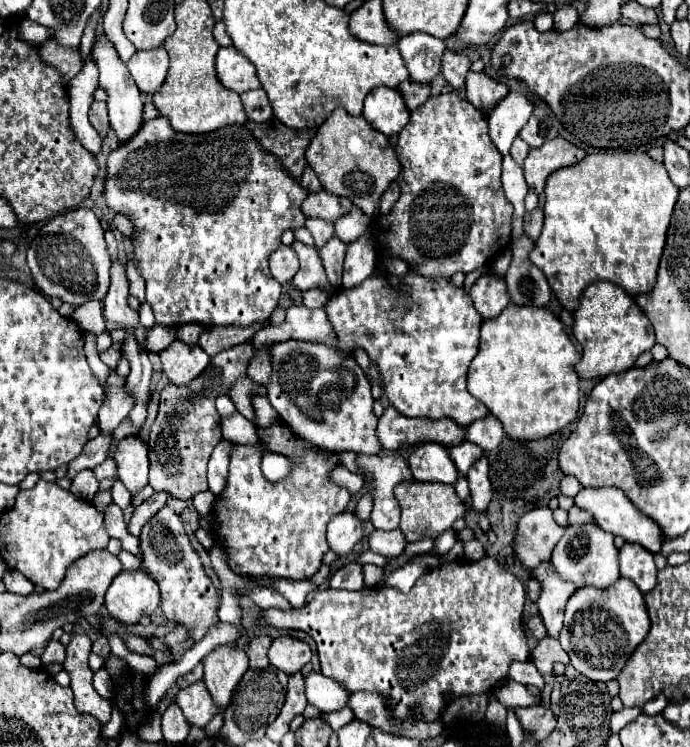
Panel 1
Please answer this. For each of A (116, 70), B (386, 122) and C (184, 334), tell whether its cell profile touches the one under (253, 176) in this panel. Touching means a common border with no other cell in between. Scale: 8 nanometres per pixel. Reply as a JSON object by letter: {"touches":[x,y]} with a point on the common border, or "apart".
{"A":{"touches":[132,134]},"B":"apart","C":{"touches":[190,323]}}

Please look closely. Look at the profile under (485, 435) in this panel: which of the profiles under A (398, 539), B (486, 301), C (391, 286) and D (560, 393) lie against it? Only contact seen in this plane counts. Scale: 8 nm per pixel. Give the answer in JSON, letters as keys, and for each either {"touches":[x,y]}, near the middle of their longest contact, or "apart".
{"A":"apart","B":"apart","C":{"touches":[477,419]},"D":{"touches":[498,421]}}

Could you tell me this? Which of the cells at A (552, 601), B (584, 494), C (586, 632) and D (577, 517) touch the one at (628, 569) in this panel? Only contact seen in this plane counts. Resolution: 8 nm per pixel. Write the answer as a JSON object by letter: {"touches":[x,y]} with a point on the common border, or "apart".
{"A":"apart","B":{"touches":[642,546]},"C":{"touches":[634,583]},"D":"apart"}

